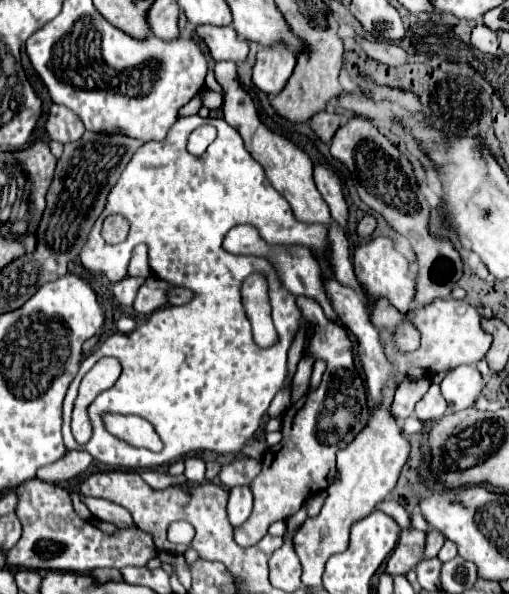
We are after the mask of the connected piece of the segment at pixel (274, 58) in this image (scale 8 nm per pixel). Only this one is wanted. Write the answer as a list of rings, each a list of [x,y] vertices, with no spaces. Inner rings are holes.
[[[288,46],[260,48],[254,66],[254,84],[266,94],[278,94],[294,70],[296,58]]]

